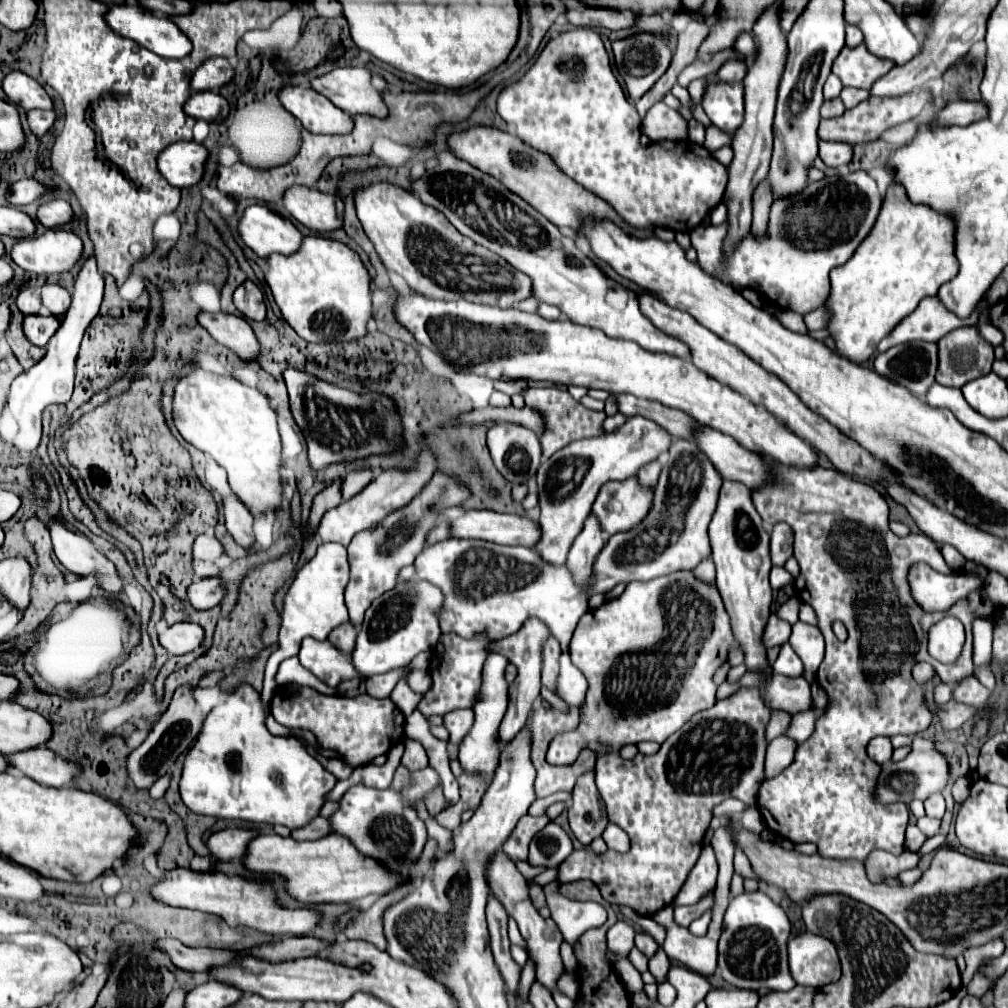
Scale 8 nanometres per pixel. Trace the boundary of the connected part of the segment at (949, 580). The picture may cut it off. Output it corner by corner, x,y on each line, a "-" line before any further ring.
926,563
910,567
910,593
924,611
948,611
958,599
966,599
982,581
970,573
942,575

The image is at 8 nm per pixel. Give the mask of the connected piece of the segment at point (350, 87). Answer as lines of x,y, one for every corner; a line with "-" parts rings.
360,67
336,69
330,75
312,81
312,89
328,97
336,107
350,115
370,115
384,119
388,107
382,95
370,83
370,71

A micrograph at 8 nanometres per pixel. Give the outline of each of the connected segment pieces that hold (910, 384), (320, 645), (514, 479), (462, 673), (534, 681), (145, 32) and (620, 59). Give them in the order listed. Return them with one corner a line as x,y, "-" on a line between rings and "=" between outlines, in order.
922,341
890,347
888,351
876,355
874,369
924,399
926,391
936,381
938,347
936,343
=
306,637
302,641
298,659
318,679
326,681
326,685
338,687
340,683
358,677
358,671
354,671
350,663
350,655
352,653
338,651
328,639
316,641
312,637
=
500,421
488,431
488,449
506,481
512,485
534,481
542,455
540,439
534,431
=
444,633
440,637
430,661
432,687
422,695
416,707
426,719
432,715
444,717
458,707
474,707
474,699
478,699
478,691
482,687
482,665
490,655
490,643
492,639
462,639
454,633
=
528,619
514,635
500,639
492,645
492,651
502,653
510,659
510,663
514,663
518,667
518,677
516,681
510,685
510,707
502,719
500,725
500,739
502,741
510,741
528,721
528,715
534,707
534,701
540,695
540,669
542,669
542,643
550,637
550,629
540,623
540,619
=
128,3
112,5
110,11
106,13
106,21
108,21
108,25
118,35
136,41
138,45
146,47
148,51
152,51
152,53
156,53
160,57
166,57
166,59
182,59
182,57
190,55
190,51
192,51
190,39
178,29
178,25
172,19
168,19
168,17
156,17
152,11
148,11
140,3
134,3
134,5
128,5
=
640,33
624,41
614,41
612,49
614,49
614,61
618,63
618,71
626,83
626,89
632,101
638,101
666,73
672,59
668,41
662,37
648,35
648,33

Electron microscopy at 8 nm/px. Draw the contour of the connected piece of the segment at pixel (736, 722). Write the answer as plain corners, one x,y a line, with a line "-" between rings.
740,687
730,697
716,701
714,707
698,711
686,721
674,735
670,735
654,755
638,753
632,759
622,759
618,755
606,753
596,761
596,787
606,803
608,815
618,815
616,823
626,827
632,847
628,853
606,851
604,855
594,855
590,849
574,851
558,871
558,881
594,881
602,897
616,905
628,905
640,915
654,915
658,909
670,905
682,883
686,883
690,869
694,867
704,833
712,819
710,811
724,799
740,799
746,805
756,803
758,787
764,781
764,755
766,755
766,725
770,719
770,709
762,703
758,687

